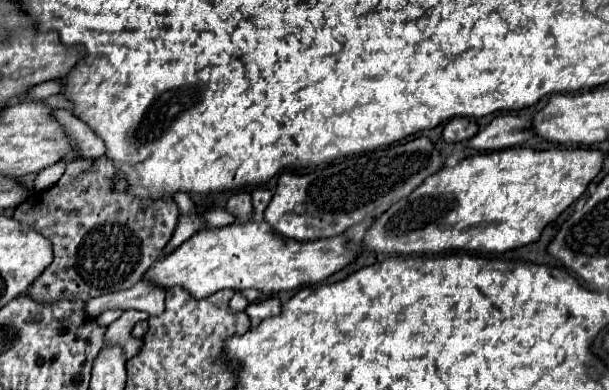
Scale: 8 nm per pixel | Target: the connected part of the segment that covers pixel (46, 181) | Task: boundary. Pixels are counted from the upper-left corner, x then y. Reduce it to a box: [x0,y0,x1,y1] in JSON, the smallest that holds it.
[35,162,65,190]

